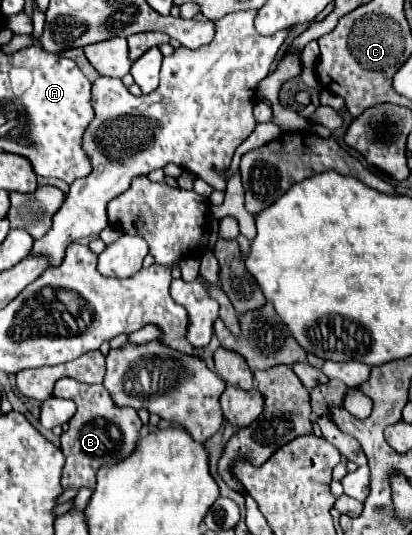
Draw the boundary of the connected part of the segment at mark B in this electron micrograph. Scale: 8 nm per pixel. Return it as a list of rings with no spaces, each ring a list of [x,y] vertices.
[[[61,378],[55,384],[53,396],[57,398],[69,398],[77,404],[75,416],[69,420],[67,430],[61,434],[61,452],[65,456],[63,476],[61,476],[61,488],[95,488],[95,474],[101,466],[111,466],[115,462],[121,462],[129,458],[139,442],[139,430],[141,430],[141,418],[137,416],[137,410],[127,406],[117,406],[107,390],[97,384],[83,384],[73,378]]]

